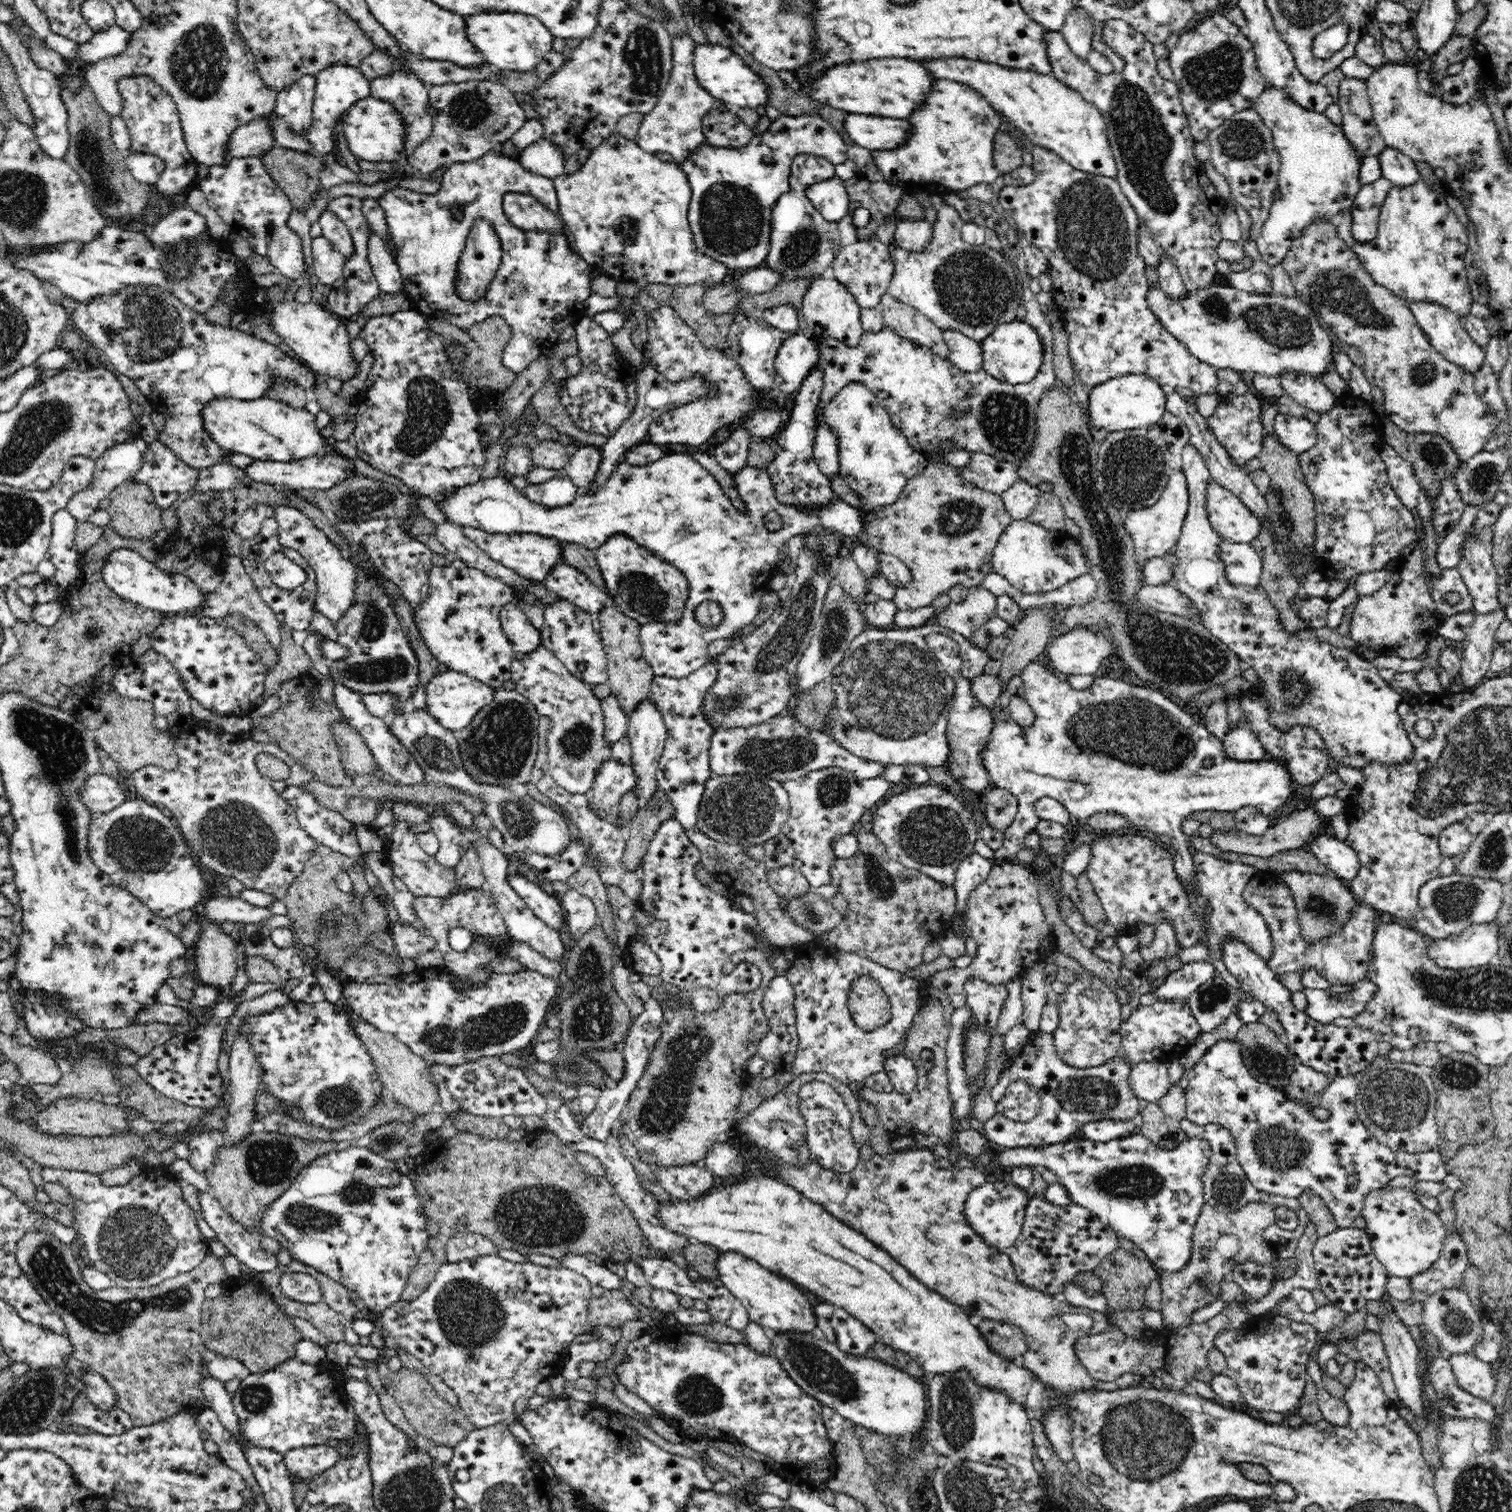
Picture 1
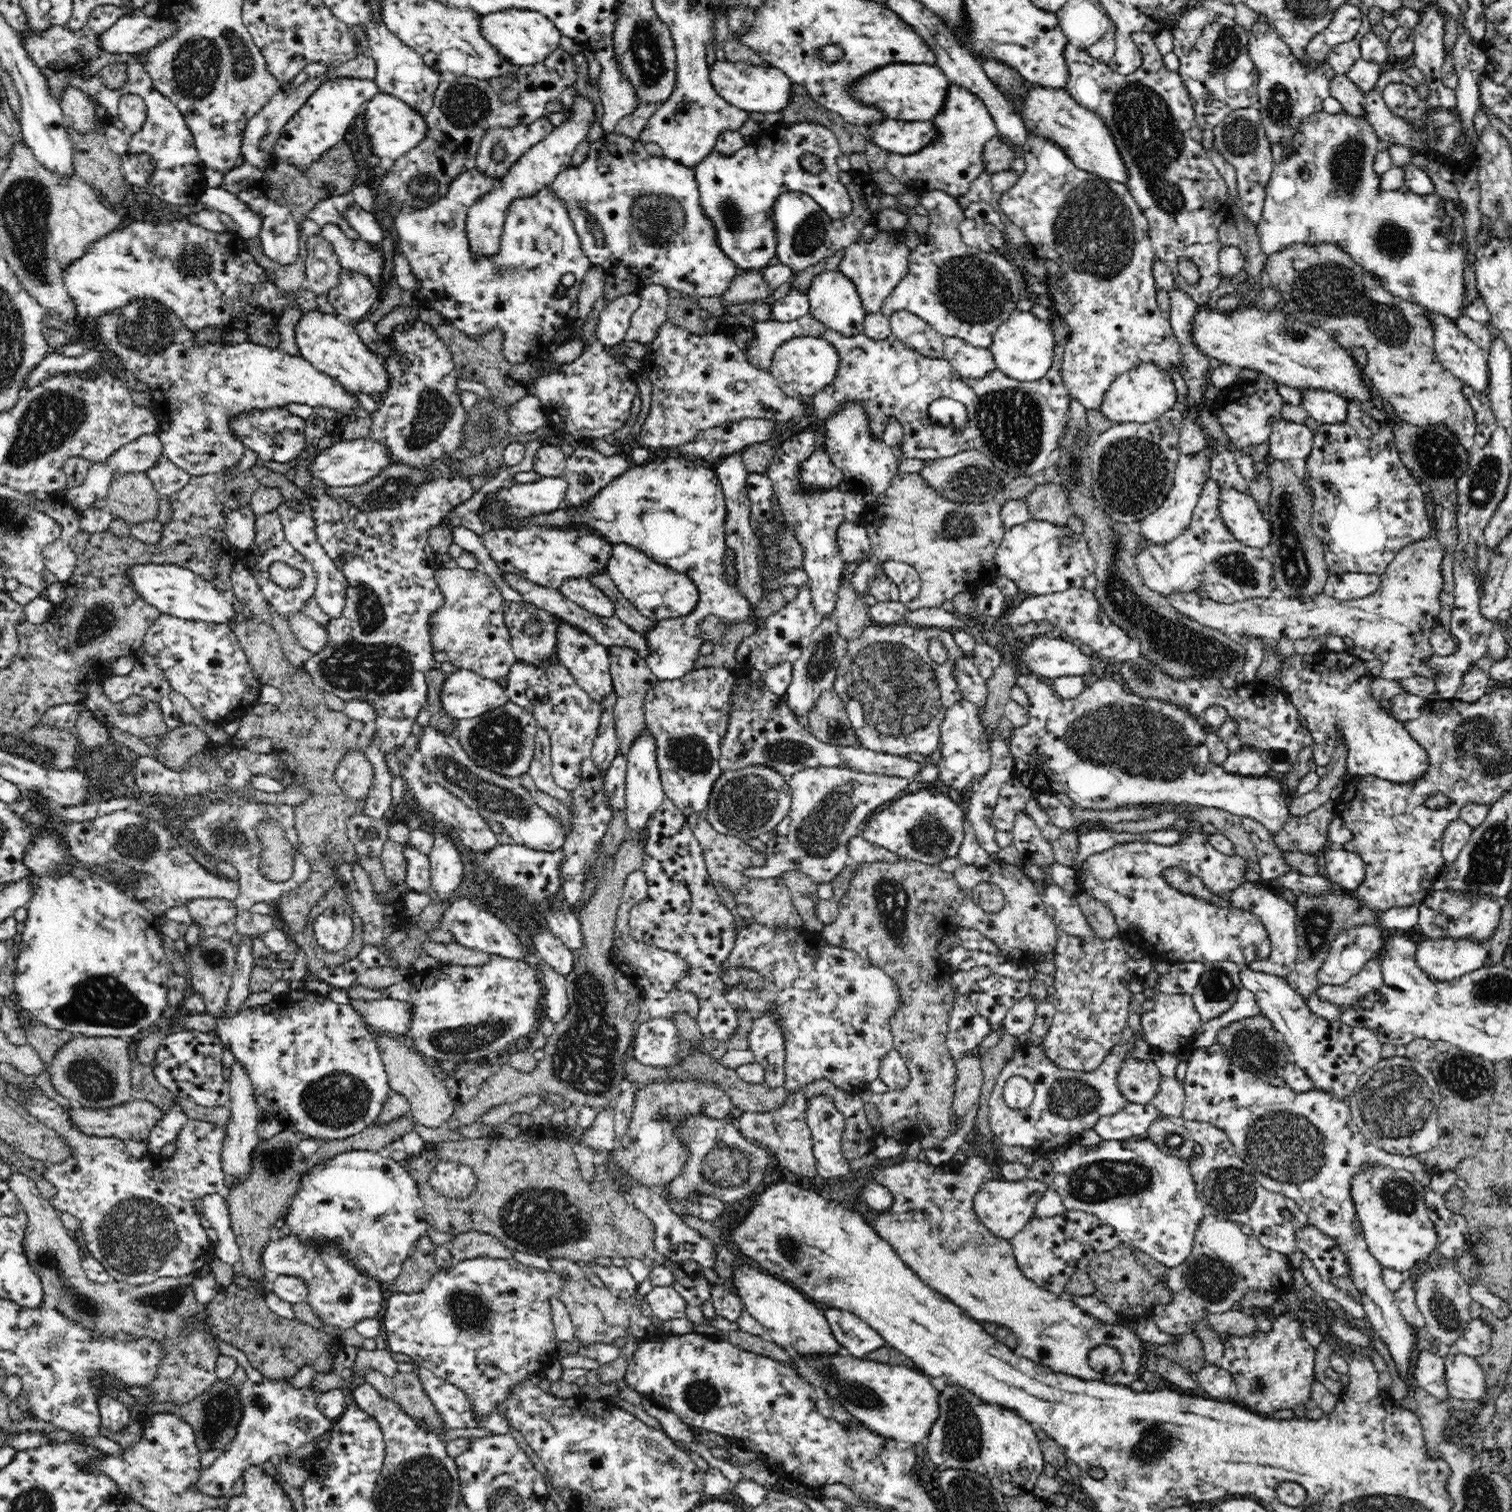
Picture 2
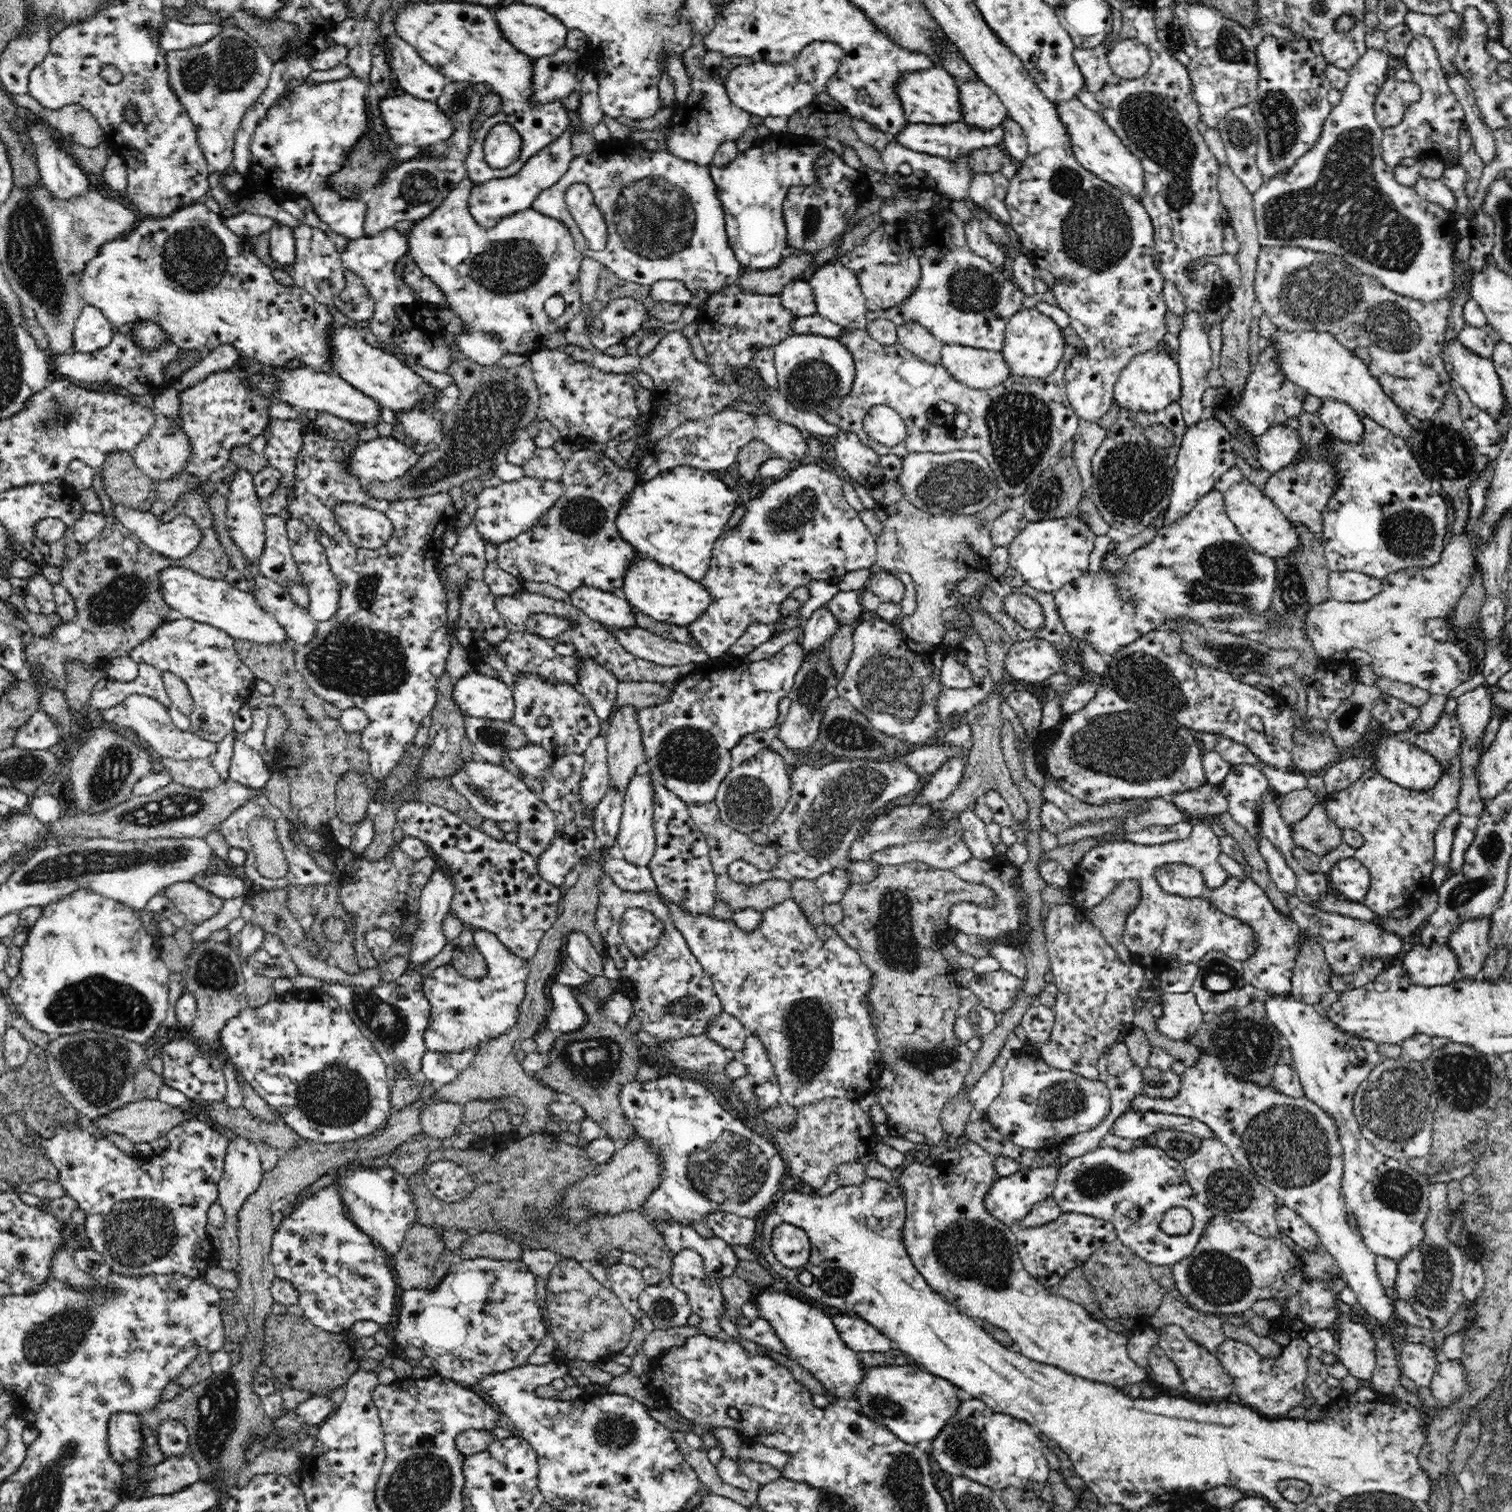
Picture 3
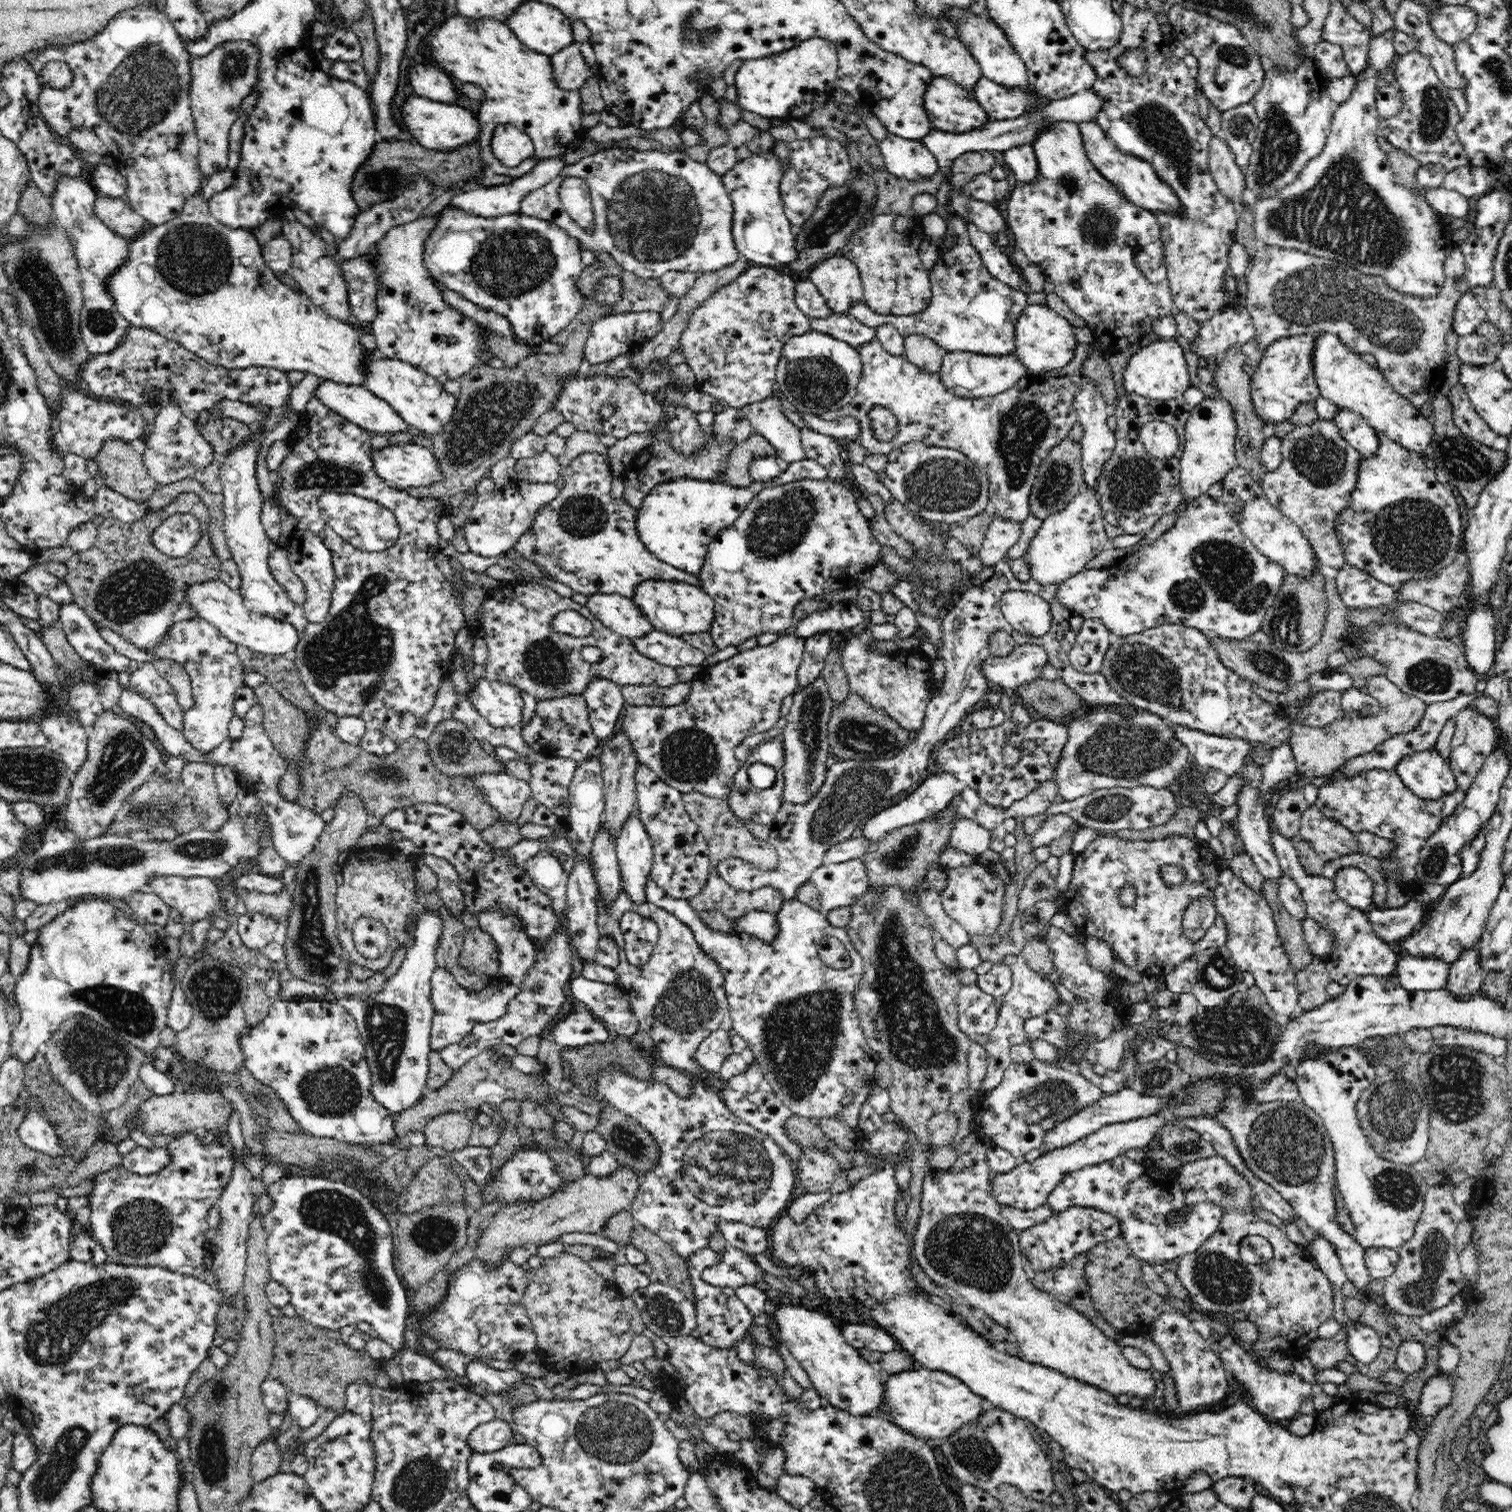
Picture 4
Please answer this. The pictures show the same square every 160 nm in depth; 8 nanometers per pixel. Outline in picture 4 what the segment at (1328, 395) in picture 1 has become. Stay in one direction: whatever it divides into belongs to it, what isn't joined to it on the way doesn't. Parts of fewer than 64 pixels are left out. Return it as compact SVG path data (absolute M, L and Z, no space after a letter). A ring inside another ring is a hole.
M1340 409L1333 420L1344 440L1361 452L1363 457L1371 457L1377 453L1379 447L1377 432L1362 416Z

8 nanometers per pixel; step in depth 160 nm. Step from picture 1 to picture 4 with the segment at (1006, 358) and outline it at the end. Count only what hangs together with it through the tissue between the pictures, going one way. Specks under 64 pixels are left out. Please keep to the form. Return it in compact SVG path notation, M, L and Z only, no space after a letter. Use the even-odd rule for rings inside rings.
M1027 304L1015 324L1015 350L1012 354L1023 361L1029 376L1061 369L1071 362L1079 342L1070 322L1052 311L1046 304Z

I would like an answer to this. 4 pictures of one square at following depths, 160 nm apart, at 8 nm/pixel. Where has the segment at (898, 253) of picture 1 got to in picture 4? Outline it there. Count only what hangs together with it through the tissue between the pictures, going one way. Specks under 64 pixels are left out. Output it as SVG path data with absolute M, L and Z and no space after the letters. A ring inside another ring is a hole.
M966 235L960 236L957 244L948 250L938 247L938 259L930 270L929 277L931 303L918 314L907 317L881 315L864 302L852 306L848 314L870 328L892 324L904 336L924 335L936 341L947 352L992 356L1010 355L1014 352L1015 324L1027 306L1027 290L1014 289L993 278Z

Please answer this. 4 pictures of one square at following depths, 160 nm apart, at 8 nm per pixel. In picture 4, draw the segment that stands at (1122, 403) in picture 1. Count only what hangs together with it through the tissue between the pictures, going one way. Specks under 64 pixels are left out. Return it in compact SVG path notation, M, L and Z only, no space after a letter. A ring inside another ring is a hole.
M1163 337L1134 353L1122 374L1126 395L1138 394L1150 400L1170 400L1182 398L1187 388L1191 387L1188 365L1184 350L1174 337Z

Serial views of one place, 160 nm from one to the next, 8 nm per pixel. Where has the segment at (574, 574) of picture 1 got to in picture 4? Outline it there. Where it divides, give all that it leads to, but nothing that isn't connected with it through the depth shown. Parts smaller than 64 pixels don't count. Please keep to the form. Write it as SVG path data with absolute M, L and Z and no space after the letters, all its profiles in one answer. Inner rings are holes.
M612 593L590 595L586 606L604 627L624 638L642 638L654 631L640 606L627 596Z

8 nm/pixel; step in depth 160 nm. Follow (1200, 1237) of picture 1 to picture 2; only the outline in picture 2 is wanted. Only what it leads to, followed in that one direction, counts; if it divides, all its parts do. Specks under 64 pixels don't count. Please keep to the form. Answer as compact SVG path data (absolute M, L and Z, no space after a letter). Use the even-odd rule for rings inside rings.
M1207 1214L1200 1222L1198 1230L1196 1230L1195 1239L1193 1242L1193 1247L1190 1256L1181 1264L1170 1268L1169 1275L1167 1276L1166 1287L1171 1292L1171 1301L1166 1304L1159 1304L1153 1308L1152 1319L1156 1323L1156 1326L1163 1333L1168 1333L1172 1335L1183 1335L1193 1332L1195 1330L1196 1324L1199 1324L1200 1320L1207 1318L1208 1315L1214 1313L1223 1313L1238 1307L1238 1302L1248 1290L1272 1290L1278 1294L1284 1293L1286 1290L1291 1290L1290 1280L1288 1276L1291 1276L1290 1271L1293 1270L1287 1255L1282 1255L1274 1250L1267 1249L1263 1247L1258 1239L1253 1234L1253 1231L1247 1226L1240 1223L1231 1222L1228 1220L1218 1219L1213 1214Z

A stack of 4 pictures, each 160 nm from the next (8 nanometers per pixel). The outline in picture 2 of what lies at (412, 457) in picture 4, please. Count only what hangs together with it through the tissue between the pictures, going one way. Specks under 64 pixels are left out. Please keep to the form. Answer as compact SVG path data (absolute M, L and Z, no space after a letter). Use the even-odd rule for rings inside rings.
M368 436L349 441L340 440L324 449L312 460L309 474L323 480L329 487L356 486L376 478L380 471L391 465L391 454L384 443Z

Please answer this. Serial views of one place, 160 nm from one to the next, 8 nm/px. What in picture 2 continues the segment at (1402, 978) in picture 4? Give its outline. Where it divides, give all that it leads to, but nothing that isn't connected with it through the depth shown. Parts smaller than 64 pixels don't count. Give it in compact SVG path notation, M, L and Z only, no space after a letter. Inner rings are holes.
M1424 937L1417 944L1416 962L1429 977L1446 982L1485 967L1488 954L1476 940Z

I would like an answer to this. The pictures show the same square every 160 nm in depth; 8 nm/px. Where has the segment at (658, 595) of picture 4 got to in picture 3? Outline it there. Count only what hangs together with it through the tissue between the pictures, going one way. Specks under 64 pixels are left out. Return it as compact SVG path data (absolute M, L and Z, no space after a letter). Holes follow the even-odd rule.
M648 557L632 562L621 589L625 592L626 601L637 611L650 616L657 622L675 624L680 627L690 626L696 622L711 604L710 593L701 582L696 582L684 573L674 571Z

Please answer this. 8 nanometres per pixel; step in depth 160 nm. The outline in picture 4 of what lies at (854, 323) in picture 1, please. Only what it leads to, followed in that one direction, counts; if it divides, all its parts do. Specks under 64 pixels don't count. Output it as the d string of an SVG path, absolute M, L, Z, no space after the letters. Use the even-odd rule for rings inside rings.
M840 254L816 265L810 272L809 280L816 285L818 292L827 300L827 304L836 314L848 315L849 309L863 300L863 280L860 272L852 261Z

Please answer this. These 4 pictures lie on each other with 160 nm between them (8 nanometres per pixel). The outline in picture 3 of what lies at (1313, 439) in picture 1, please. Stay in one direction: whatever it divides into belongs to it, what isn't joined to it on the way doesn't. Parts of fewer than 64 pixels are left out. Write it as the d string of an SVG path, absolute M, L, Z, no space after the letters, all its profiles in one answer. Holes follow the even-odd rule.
M1285 424L1269 428L1255 438L1260 467L1271 473L1278 472L1295 460L1300 451L1300 442L1300 435L1294 428L1286 427Z

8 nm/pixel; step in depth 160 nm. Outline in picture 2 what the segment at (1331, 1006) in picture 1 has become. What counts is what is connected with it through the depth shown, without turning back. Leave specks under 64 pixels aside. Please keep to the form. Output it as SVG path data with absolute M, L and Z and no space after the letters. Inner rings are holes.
M1372 957L1364 968L1351 976L1344 984L1320 985L1316 990L1322 1002L1330 1002L1338 1009L1353 1007L1358 1000L1364 1000L1364 996L1380 990L1383 985L1383 972L1381 971L1380 957Z

